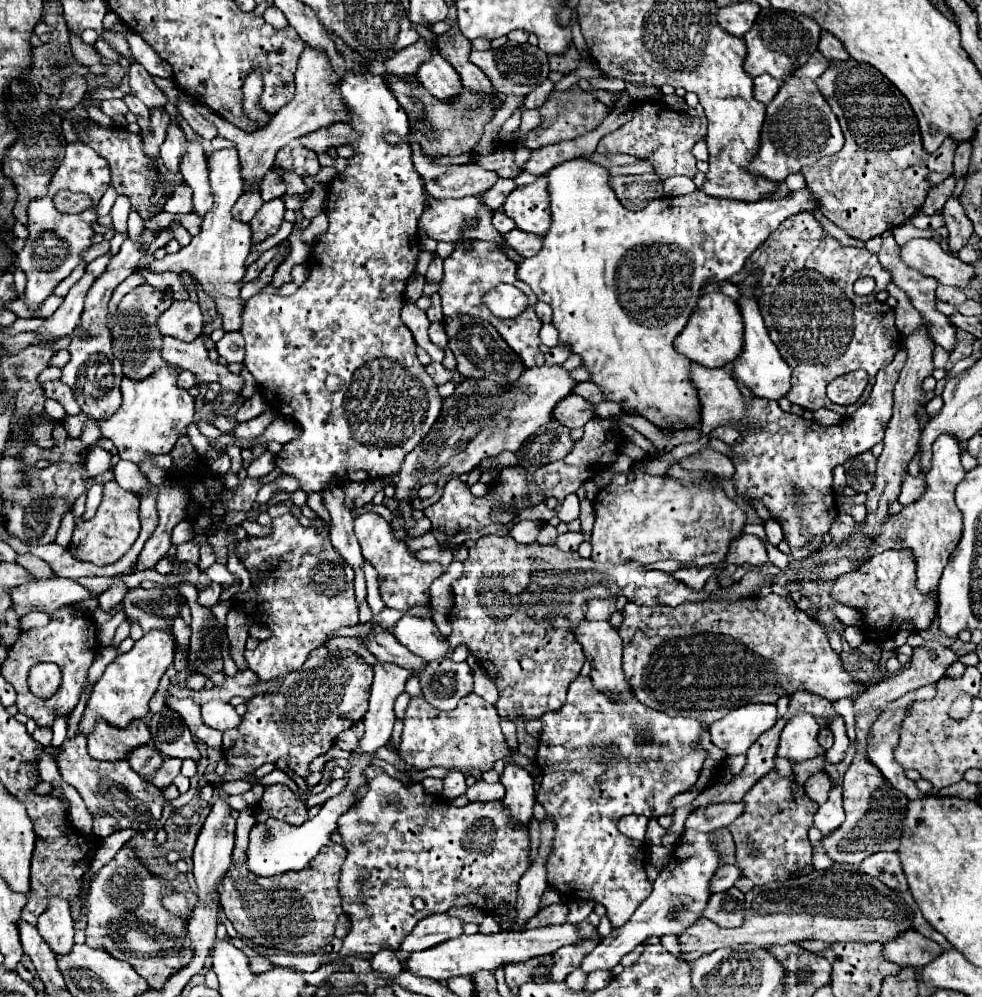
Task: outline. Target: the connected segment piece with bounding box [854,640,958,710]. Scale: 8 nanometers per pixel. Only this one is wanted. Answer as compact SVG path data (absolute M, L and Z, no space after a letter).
M926 640L922 646L914 648L914 654L912 654L912 662L908 668L904 668L900 674L894 674L894 676L886 676L882 682L870 686L858 700L856 700L856 710L864 710L864 708L886 708L888 702L904 696L906 692L912 692L920 686L928 686L928 684L934 684L938 682L944 674L946 674L946 668L956 662L958 656L956 652L952 652L950 648L942 646L940 642L936 640Z

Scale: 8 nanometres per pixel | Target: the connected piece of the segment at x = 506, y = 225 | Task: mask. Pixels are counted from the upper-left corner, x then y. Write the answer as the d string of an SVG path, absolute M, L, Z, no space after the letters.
M502 208L494 212L494 216L492 216L492 224L494 224L494 228L496 228L500 234L506 234L506 232L510 232L510 230L516 226L516 224L512 222L512 218L508 218L508 216L504 214Z

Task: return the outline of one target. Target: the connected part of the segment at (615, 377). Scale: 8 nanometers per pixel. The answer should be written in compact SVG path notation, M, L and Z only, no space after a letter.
M578 158L578 160L570 160L570 162L562 162L560 166L556 166L554 170L548 172L548 190L550 190L550 198L552 198L552 226L548 230L548 234L544 236L544 244L542 250L532 256L532 258L524 258L522 264L516 270L516 278L526 282L532 292L536 294L536 298L540 302L550 304L552 308L552 324L558 330L558 342L560 344L568 344L572 354L578 354L582 358L582 366L590 372L590 382L594 382L604 400L616 402L620 404L622 412L630 412L630 414L640 414L644 416L648 422L652 422L654 426L658 426L660 430L688 430L688 428L698 428L700 426L700 398L698 398L698 390L696 386L692 386L692 378L690 378L690 360L684 358L682 354L678 354L674 350L674 338L684 330L690 314L694 312L698 298L700 298L700 290L706 284L712 282L722 282L728 280L730 276L738 274L746 262L746 258L790 216L798 214L798 212L810 212L814 214L816 210L820 210L820 202L816 202L814 194L810 188L802 188L802 190L794 190L790 192L786 198L780 200L760 200L760 202L740 202L740 200L722 200L722 198L712 198L708 194L704 194L702 190L694 190L692 194L686 196L678 196L678 198L660 198L656 202L650 202L644 210L640 212L630 212L626 210L620 200L616 200L616 196L612 194L612 188L608 186L608 172L602 166L596 166L594 162L590 162L590 158Z

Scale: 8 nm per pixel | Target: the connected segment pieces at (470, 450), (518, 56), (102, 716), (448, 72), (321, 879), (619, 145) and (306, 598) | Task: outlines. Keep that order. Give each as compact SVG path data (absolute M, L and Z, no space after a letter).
M540 366L526 370L514 384L506 386L500 386L486 378L468 378L460 382L454 394L442 400L440 418L434 422L430 432L410 454L406 454L400 468L394 500L412 504L420 498L418 488L426 484L438 486L440 478L468 474L484 458L498 456L504 450L516 452L528 436L552 420L556 402L566 398L574 386L576 382L562 366Z
M506 42L500 48L492 48L492 50L472 50L470 60L490 78L492 86L496 88L498 94L528 94L532 92L536 86L540 86L546 78L548 78L548 56L546 52L542 52L538 46L532 44L516 44L516 42Z
M152 630L144 638L140 638L134 648L122 656L118 656L102 674L102 678L96 682L94 692L88 700L88 706L84 710L84 716L78 724L78 732L88 736L92 734L98 720L108 722L116 728L126 728L132 720L144 718L150 708L148 702L158 690L158 682L166 668L174 662L174 646L172 646L172 634L170 630Z
M432 54L430 62L424 62L424 66L416 72L422 86L440 102L452 102L458 94L462 94L462 82L458 72L444 62L440 54Z
M328 844L300 872L284 872L274 878L262 878L250 872L246 862L240 866L232 864L216 890L226 918L252 946L276 948L290 954L314 954L332 942L336 920L342 914L338 892L340 866L342 846Z
M648 102L636 108L636 114L632 122L624 124L620 130L604 136L598 144L600 154L632 154L636 158L644 158L652 162L654 172L660 176L660 180L684 174L688 178L694 178L696 174L696 158L692 156L694 142L702 140L706 136L706 120L694 118L690 114L672 112L668 108L662 108L662 104Z
M284 514L272 520L272 534L264 538L244 538L238 542L232 550L238 560L244 564L244 568L250 572L252 586L246 592L234 594L232 602L250 618L256 618L258 624L268 626L272 630L272 636L268 640L262 640L260 646L252 652L246 652L244 658L250 666L250 670L260 680L272 680L282 674L288 674L288 670L298 670L308 654L322 646L330 632L340 630L342 626L356 626L358 624L358 604L354 598L354 570L340 558L336 548L330 542L330 530L328 526L302 526L298 518L292 514Z

